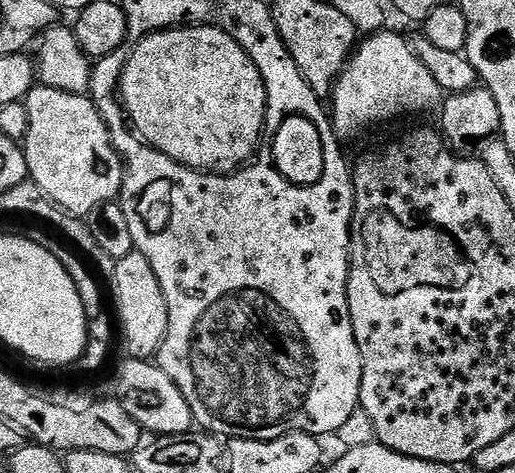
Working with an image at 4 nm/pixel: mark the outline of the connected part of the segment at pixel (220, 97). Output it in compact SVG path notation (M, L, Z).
M185 25L173 29L161 29L142 37L131 49L129 59L125 63L125 71L121 75L119 84L119 95L126 120L133 126L134 132L169 159L182 165L188 165L191 169L198 169L204 173L226 175L235 172L236 169L243 168L260 152L260 150L258 151L259 140L265 137L267 124L267 84L261 71L257 71L257 63L253 63L253 59L239 46L237 39L230 37L218 25Z

